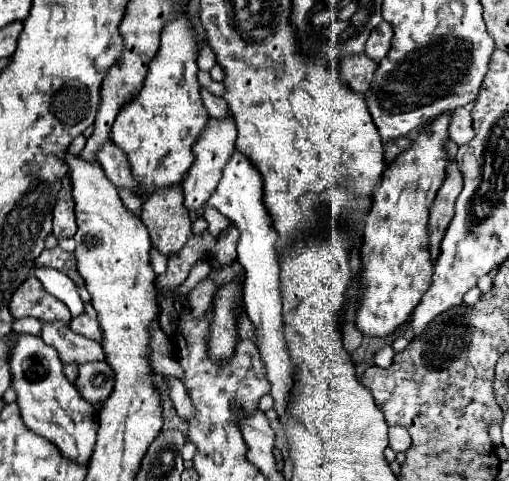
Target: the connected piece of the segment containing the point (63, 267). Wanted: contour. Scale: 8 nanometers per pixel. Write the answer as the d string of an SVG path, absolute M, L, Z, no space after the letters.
M55 247L55 249L43 249L43 253L39 255L37 263L35 265L41 265L41 267L51 267L51 269L57 269L65 275L69 275L75 285L77 285L77 291L81 295L81 299L87 303L89 301L89 293L85 289L85 281L79 277L77 269L75 269L75 257L67 251L63 251L61 247Z

